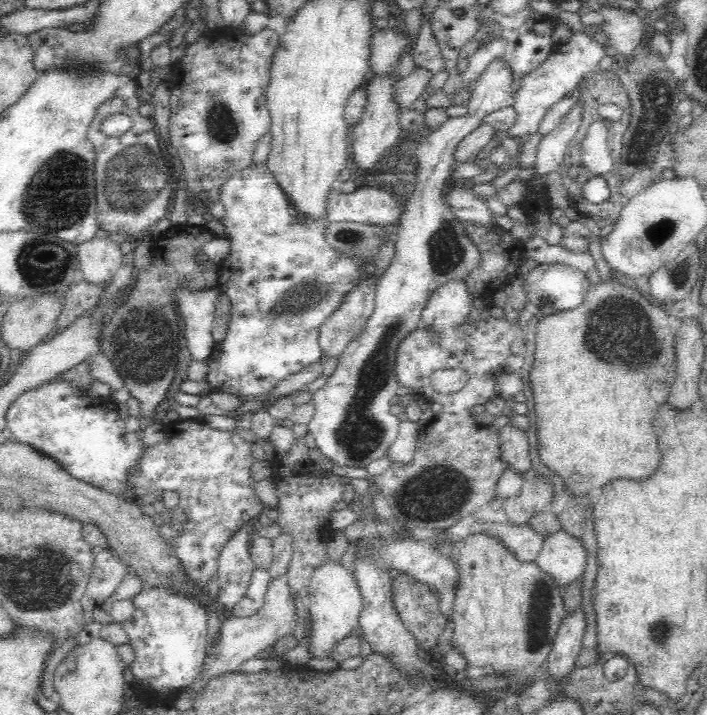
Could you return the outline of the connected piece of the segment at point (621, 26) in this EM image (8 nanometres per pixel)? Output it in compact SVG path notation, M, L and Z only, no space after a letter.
M602 1L602 8L598 12L581 12L581 23L586 26L596 25L607 36L609 43L617 50L617 52L624 58L629 58L630 55L638 49L640 42L642 42L642 35L646 33L644 20L638 18L632 11L622 8L610 8Z

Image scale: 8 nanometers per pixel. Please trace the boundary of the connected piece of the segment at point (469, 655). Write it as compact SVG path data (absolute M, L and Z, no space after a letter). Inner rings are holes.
M471 534L467 538L458 540L457 552L454 558L456 562L456 567L458 567L458 580L456 580L456 588L454 590L455 600L452 610L452 621L455 624L453 629L454 638L452 645L459 646L461 653L465 656L468 666L484 666L484 664L491 664L493 670L498 672L503 672L504 674L514 674L517 676L515 682L513 683L512 690L526 685L532 676L536 673L538 666L542 666L544 662L547 662L547 656L552 650L552 643L556 637L558 627L562 618L564 618L564 603L562 603L563 589L559 587L557 582L550 576L547 572L544 572L535 561L532 562L522 562L517 559L515 552L512 552L504 543L499 536L495 534Z

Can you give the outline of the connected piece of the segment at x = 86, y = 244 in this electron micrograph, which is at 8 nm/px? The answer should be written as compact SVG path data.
M107 236L80 242L77 245L77 256L83 277L94 284L100 284L115 276L123 255L120 246Z

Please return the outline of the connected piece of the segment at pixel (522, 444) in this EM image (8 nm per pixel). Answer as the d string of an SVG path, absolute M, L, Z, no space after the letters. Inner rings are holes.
M508 424L499 429L499 439L503 459L519 474L528 475L531 460L529 457L529 438L526 436L526 432Z

